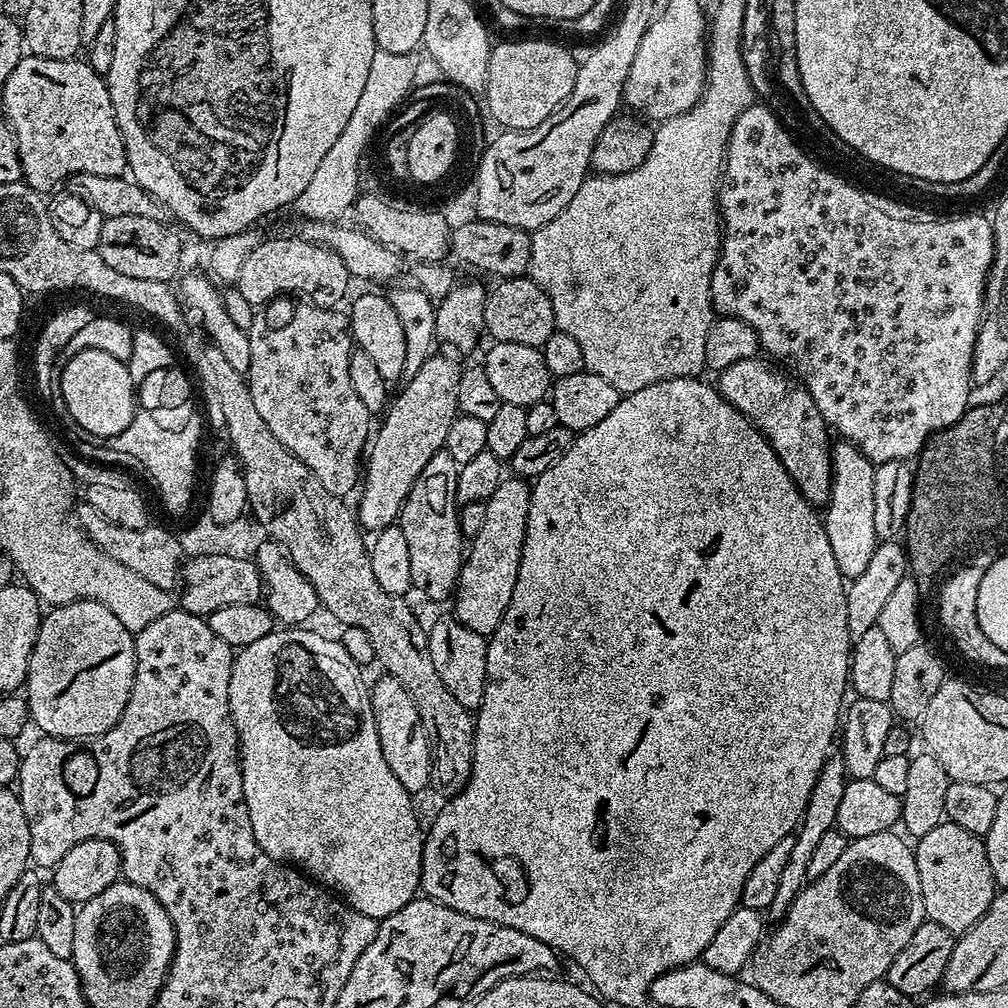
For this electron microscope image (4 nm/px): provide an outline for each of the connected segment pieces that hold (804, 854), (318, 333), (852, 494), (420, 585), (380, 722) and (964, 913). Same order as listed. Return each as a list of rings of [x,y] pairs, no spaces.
[[[829,755],[828,760],[818,774],[818,778],[814,782],[814,790],[810,790],[810,802],[806,806],[804,816],[800,819],[794,833],[796,837],[794,848],[790,853],[790,859],[788,859],[785,868],[783,868],[783,873],[778,883],[778,890],[775,891],[774,902],[770,903],[766,911],[771,919],[773,916],[773,921],[779,922],[783,920],[784,915],[788,913],[788,908],[794,902],[794,898],[798,898],[798,894],[803,890],[804,885],[809,883],[810,858],[814,854],[814,849],[818,846],[818,841],[836,828],[838,805],[842,803],[842,790],[846,790],[848,781],[849,775],[844,768],[843,755]]]
[[[307,307],[298,309],[281,328],[271,328],[264,316],[254,317],[252,325],[247,325],[250,338],[250,366],[246,373],[248,389],[250,398],[254,398],[254,407],[262,422],[270,426],[274,438],[295,454],[311,470],[314,478],[330,490],[330,494],[348,498],[352,491],[357,491],[362,480],[362,457],[370,444],[374,416],[362,406],[350,383],[354,341],[349,317],[345,313],[343,316],[336,308]]]
[[[837,439],[831,445],[832,450],[832,495],[826,505],[826,511],[822,519],[826,538],[830,538],[830,550],[834,550],[834,562],[838,562],[838,570],[849,581],[856,580],[860,574],[865,573],[870,558],[874,558],[874,550],[877,546],[876,531],[874,530],[874,474],[876,465],[858,450],[858,446],[851,444],[849,440]]]
[[[439,451],[426,462],[426,470],[414,482],[400,511],[398,527],[406,534],[410,550],[412,587],[432,600],[444,600],[455,593],[460,582],[460,570],[466,559],[466,540],[460,533],[460,516],[456,513],[456,479],[460,469],[446,451]]]
[[[384,674],[376,685],[371,685],[372,709],[378,726],[378,738],[386,766],[394,770],[394,778],[402,782],[409,794],[417,794],[432,780],[432,749],[428,747],[428,735],[420,721],[414,698],[394,677]]]
[[[941,822],[915,841],[914,851],[925,917],[954,934],[973,928],[998,891],[994,874],[990,874],[983,839],[970,834],[970,830],[962,830],[962,826]]]

